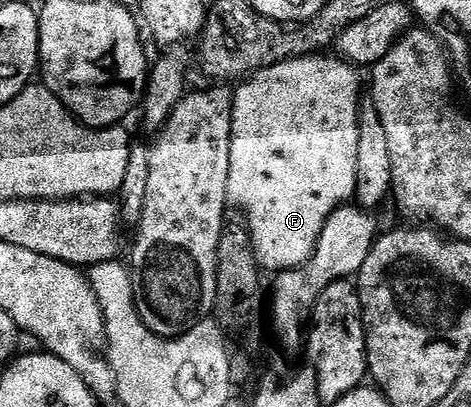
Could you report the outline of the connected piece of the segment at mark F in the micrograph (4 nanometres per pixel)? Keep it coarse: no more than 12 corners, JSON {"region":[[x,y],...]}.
{"region":[[355,66],[233,90],[228,201],[261,268],[301,269],[353,198]]}

